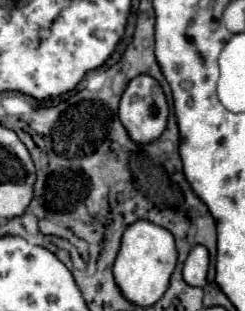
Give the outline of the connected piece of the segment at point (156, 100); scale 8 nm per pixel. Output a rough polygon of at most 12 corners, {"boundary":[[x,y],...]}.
{"boundary":[[132,79],[120,99],[130,139],[156,141],[168,121],[162,87]]}

